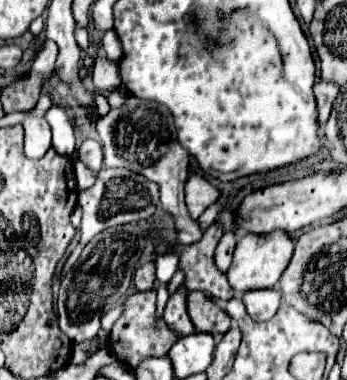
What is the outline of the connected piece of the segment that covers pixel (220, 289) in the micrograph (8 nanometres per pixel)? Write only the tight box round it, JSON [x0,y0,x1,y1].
[175,223,237,301]

